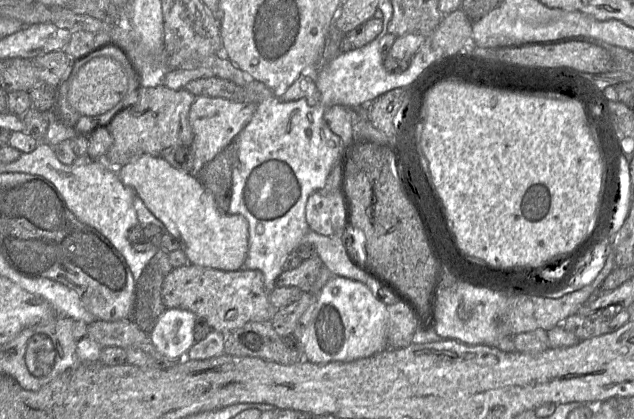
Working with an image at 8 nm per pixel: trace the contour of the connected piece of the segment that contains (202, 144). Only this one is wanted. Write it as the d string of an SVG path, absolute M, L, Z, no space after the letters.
M196 97L189 111L189 122L193 130L195 144L193 173L201 170L236 139L251 121L257 108L258 104L256 103L238 103L220 97Z

